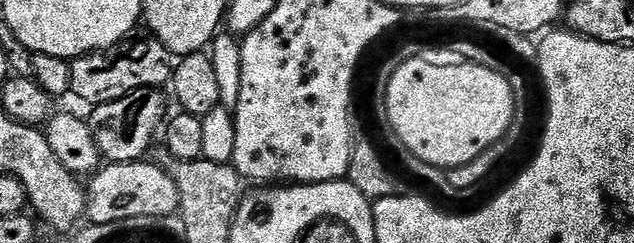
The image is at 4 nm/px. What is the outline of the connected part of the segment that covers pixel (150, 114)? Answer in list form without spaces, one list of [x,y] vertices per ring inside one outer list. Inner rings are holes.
[[[160,88],[135,90],[118,100],[95,107],[91,111],[92,115],[87,115],[87,124],[92,129],[94,142],[98,144],[101,159],[105,163],[139,162],[147,155],[144,153],[151,148],[156,133],[159,130],[161,133],[169,113],[164,93]]]

